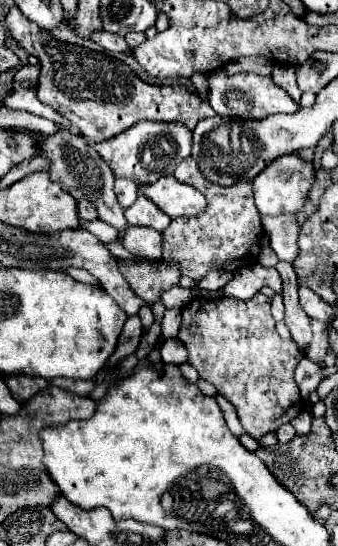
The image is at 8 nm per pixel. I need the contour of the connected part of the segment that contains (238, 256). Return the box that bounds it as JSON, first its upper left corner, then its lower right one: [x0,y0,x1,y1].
[163,157,263,281]

